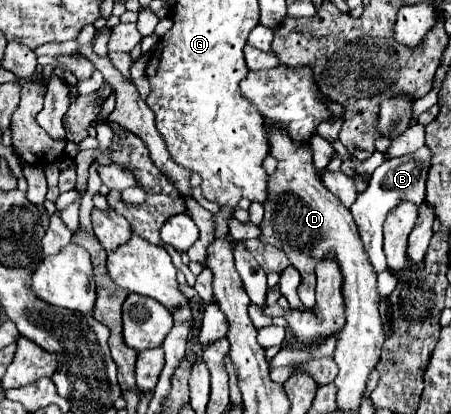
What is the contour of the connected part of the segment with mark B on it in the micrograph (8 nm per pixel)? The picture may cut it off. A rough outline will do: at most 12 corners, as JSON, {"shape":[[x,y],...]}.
{"shape":[[431,150],[383,162],[351,206],[369,264],[387,270],[385,216],[419,206]]}

